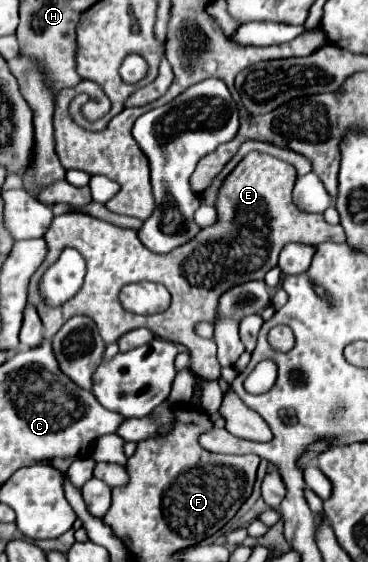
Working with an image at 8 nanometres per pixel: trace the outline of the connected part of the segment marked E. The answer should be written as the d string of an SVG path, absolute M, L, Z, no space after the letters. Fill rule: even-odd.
M251 152L247 154L237 168L225 178L223 188L217 198L217 224L203 228L197 238L181 248L175 248L169 254L153 254L139 240L135 230L123 230L109 222L97 220L81 212L67 212L53 218L45 240L49 244L49 254L45 264L29 282L29 302L37 304L39 316L45 326L45 336L53 338L61 324L69 316L83 314L95 320L99 332L107 344L117 342L121 334L145 326L155 336L183 344L191 354L191 370L201 380L219 380L219 362L217 348L213 340L205 340L195 334L195 324L205 320L213 322L213 312L221 294L241 282L263 278L271 268L277 266L279 252L289 242L317 246L321 242L345 242L345 232L341 226L331 226L325 222L323 214L311 214L299 210L291 200L291 188L297 180L297 172L291 164L273 158L269 154ZM65 248L75 248L87 262L85 284L79 290L79 296L61 304L61 308L49 308L39 294L35 294L35 282L43 272L57 260L57 254ZM139 280L161 282L171 292L171 306L163 314L155 316L137 316L123 310L119 302L121 286Z

